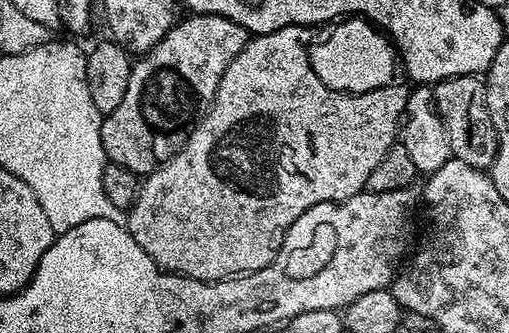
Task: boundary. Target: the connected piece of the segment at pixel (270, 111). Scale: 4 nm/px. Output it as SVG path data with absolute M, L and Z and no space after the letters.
M294 24L285 26L281 30L273 30L269 34L252 35L241 50L241 54L237 54L237 58L229 62L229 70L221 74L215 101L211 103L211 109L206 116L189 134L185 146L181 146L181 150L177 150L173 158L169 158L138 185L134 203L126 213L125 227L137 242L137 246L141 246L141 250L145 250L145 254L149 254L149 258L153 258L153 262L164 272L176 276L188 276L200 282L214 282L247 276L262 268L270 268L273 258L277 258L289 226L293 226L293 222L297 222L297 218L301 218L305 210L321 202L337 204L345 198L356 196L358 192L364 191L369 182L369 174L373 174L381 158L385 158L387 151L397 143L397 137L401 132L401 121L407 110L408 85L392 82L365 93L338 92L336 89L331 89L317 76L311 65L308 45L303 45L307 40L307 32L308 29L304 25Z

